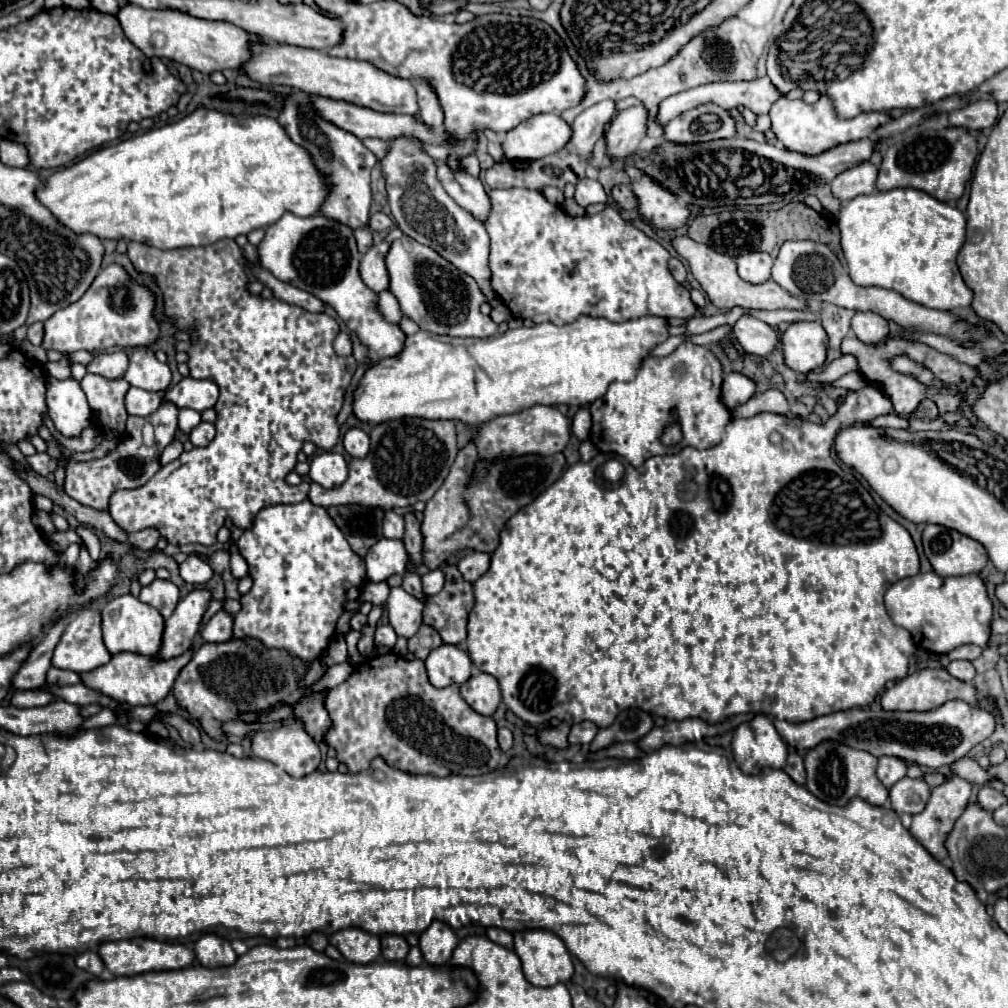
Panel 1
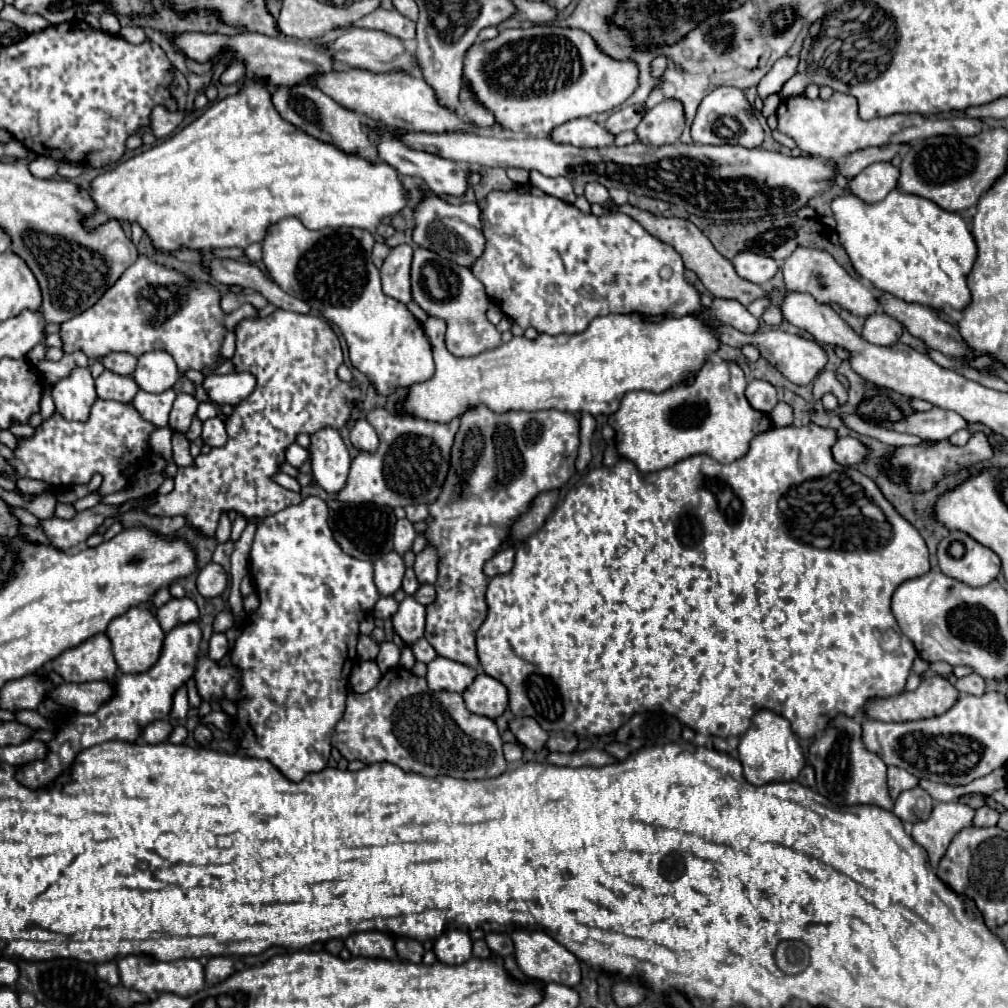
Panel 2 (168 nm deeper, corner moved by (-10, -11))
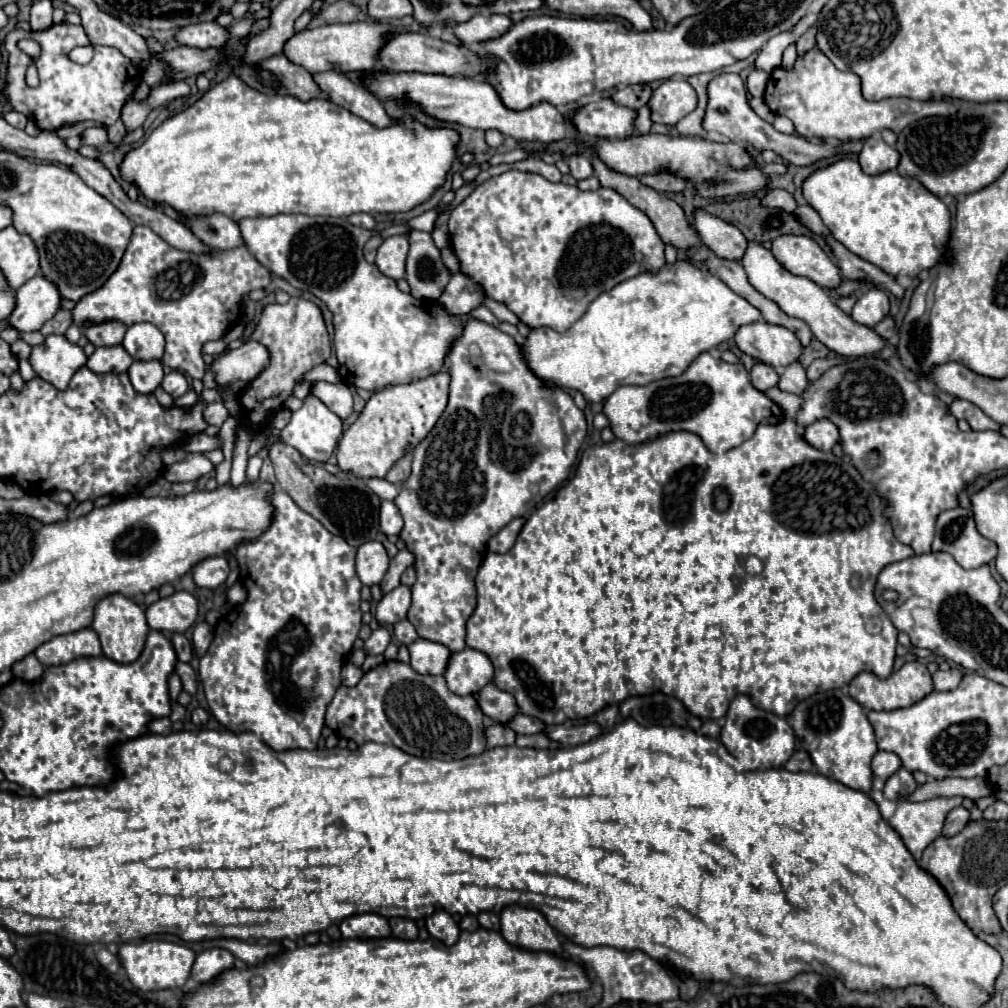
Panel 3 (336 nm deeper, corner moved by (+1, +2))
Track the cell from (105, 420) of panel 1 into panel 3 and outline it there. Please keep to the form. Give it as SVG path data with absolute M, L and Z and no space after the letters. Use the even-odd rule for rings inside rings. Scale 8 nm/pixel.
M118 344L96 348L94 354L88 358L86 366L96 374L106 374L106 372L126 372L132 362L134 358L124 350L122 344Z

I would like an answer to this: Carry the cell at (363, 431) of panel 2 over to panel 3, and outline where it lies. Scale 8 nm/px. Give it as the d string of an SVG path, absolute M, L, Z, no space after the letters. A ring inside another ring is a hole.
M316 382L312 386L312 394L320 398L334 414L340 418L348 418L352 414L352 392L346 384L330 384L330 382Z

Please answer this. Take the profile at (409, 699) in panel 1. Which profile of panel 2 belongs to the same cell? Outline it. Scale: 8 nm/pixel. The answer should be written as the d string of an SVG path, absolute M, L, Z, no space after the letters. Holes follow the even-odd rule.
M395 667L387 671L377 687L359 695L349 693L345 703L345 713L339 719L331 745L347 759L347 761L361 761L365 765L371 763L393 763L409 773L419 773L423 777L457 777L457 779L493 779L507 771L507 761L503 757L503 741L499 737L497 725L489 717L481 717L471 713L465 707L465 701L459 693L449 691L431 691L425 677L417 677L415 673Z

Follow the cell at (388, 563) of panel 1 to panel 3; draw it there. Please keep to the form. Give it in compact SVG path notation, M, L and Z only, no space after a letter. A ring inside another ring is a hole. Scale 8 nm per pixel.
M376 540L364 542L360 546L360 566L358 566L358 554L356 554L356 572L360 570L360 582L366 586L380 584L380 580L388 570L388 562L390 558L380 542Z

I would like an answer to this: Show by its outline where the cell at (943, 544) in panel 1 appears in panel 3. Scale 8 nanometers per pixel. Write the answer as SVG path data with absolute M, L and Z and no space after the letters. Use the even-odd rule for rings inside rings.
M952 508L938 516L932 552L948 552L962 568L980 568L996 558L998 546L976 530L970 508Z

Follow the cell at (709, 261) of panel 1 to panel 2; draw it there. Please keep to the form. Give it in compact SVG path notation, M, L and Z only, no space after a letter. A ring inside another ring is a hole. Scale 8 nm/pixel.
M607 203L605 209L615 209L615 211L623 211L623 213L631 215L631 217L637 219L651 235L655 235L659 241L671 245L671 247L683 257L685 267L697 273L699 281L705 285L705 289L707 289L713 297L717 297L717 299L735 299L735 301L739 301L739 303L743 303L743 305L747 307L747 305L753 303L755 299L761 299L761 297L767 297L767 295L769 295L769 291L767 291L765 287L741 279L741 277L735 273L733 263L731 263L729 259L725 259L723 255L719 255L719 251L715 251L715 247L711 245L711 241L709 241L693 223L689 223L689 221L685 221L685 219L675 219L675 217L665 219L665 217L659 217L659 215L651 215L651 213L647 213L647 211L641 211L641 209L637 209L637 207L631 207L629 203L625 203L625 205L621 205L621 207L615 207L613 203Z

